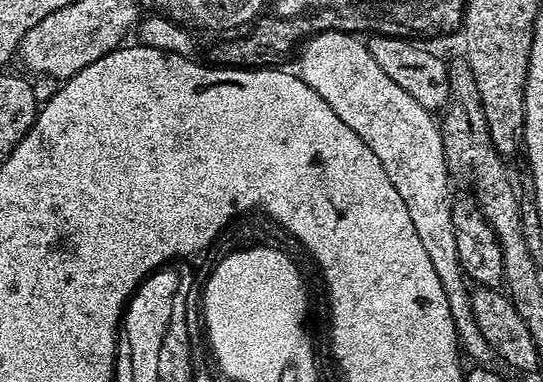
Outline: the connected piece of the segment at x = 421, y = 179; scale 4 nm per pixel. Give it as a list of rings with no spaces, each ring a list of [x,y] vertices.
[[[324,30],[322,34],[313,34],[302,43],[299,54],[299,67],[297,73],[345,124],[371,150],[371,154],[379,161],[387,179],[397,188],[405,208],[409,212],[409,220],[425,248],[427,258],[433,260],[433,272],[437,272],[437,280],[445,288],[445,296],[449,300],[449,312],[453,316],[455,330],[459,334],[461,350],[464,355],[472,358],[472,363],[487,364],[492,361],[491,345],[481,336],[481,328],[477,328],[477,320],[473,316],[471,308],[471,295],[469,282],[463,273],[463,266],[457,256],[457,240],[455,239],[455,218],[451,214],[451,202],[447,199],[447,174],[449,175],[449,163],[443,151],[443,132],[436,115],[426,110],[413,96],[409,96],[403,88],[393,84],[389,76],[381,69],[381,64],[373,60],[373,56],[367,51],[366,41],[362,37],[345,30]]]

